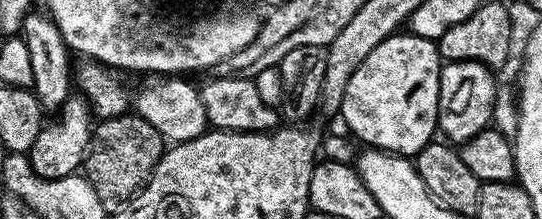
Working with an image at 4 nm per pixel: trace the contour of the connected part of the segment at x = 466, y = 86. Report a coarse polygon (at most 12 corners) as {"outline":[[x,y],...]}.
{"outline":[[472,60],[439,70],[440,133],[462,146],[492,123],[495,76]]}

